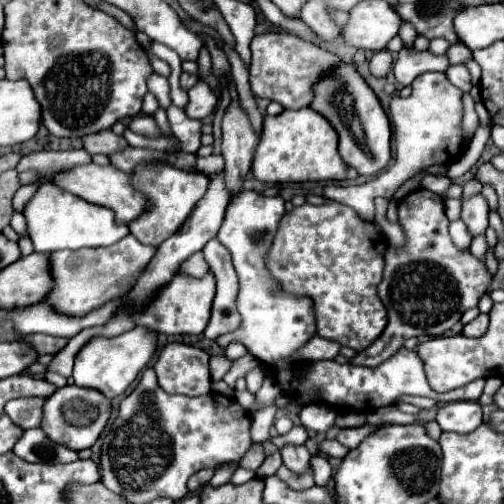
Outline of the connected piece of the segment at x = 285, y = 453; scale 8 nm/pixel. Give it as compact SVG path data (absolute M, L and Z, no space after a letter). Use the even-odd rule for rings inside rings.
M282 446L280 450L284 466L288 466L296 474L304 474L310 466L310 452L306 446Z

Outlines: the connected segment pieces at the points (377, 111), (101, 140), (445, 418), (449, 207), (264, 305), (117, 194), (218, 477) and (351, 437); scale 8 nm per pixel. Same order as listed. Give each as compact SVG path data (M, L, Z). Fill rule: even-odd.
M342 62L324 72L314 84L314 98L310 108L320 112L338 132L338 152L342 160L356 168L362 176L374 176L390 162L390 120L368 82L358 74L352 62ZM362 128L362 134L360 134Z
M102 130L98 134L90 134L82 138L82 148L90 154L110 154L118 148L126 148L128 142L122 136L116 136L112 130Z
M448 402L438 408L436 420L444 432L466 434L482 424L482 406L478 402Z
M448 198L444 204L446 204L446 216L448 216L448 220L450 220L450 222L458 220L458 218L460 218L460 210L462 210L462 202Z
M240 190L230 198L224 222L216 236L232 254L232 262L240 278L238 312L242 314L242 328L238 328L238 332L220 336L216 344L220 348L226 348L230 342L236 340L244 344L246 350L252 352L262 366L274 366L276 360L292 356L316 334L312 300L294 298L280 292L270 272L266 270L266 256L282 216L284 200L280 196L268 198L252 190Z
M88 162L88 164L80 164L80 166L74 166L74 168L64 170L64 172L52 172L50 176L40 176L34 170L26 170L20 174L20 184L40 184L42 180L46 180L54 186L58 184L58 188L62 188L66 192L74 192L76 196L80 196L86 202L112 208L116 212L116 220L124 222L124 224L130 224L134 218L138 218L144 212L144 208L148 208L148 200L142 198L142 194L136 188L132 188L130 176L126 172L120 172L118 168L114 168L110 164L98 166L94 162Z
M226 462L226 464L222 464L222 466L216 470L216 474L214 474L214 478L210 480L210 484L220 486L220 484L230 482L232 474L236 472L236 468L238 468L238 462Z
M364 424L364 426L360 426L360 428L348 428L348 430L342 430L340 434L338 434L338 442L340 444L344 444L346 448L356 448L370 432L374 432L376 428L374 426L370 426L370 424Z

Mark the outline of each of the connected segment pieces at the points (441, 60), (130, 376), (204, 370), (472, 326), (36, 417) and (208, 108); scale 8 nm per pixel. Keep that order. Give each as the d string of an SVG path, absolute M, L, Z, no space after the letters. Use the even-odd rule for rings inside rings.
M402 48L392 64L392 72L402 86L410 86L422 72L446 72L450 66L448 56L436 56L432 52L420 52L416 48Z
M136 326L114 338L106 338L106 336L90 338L90 342L86 342L82 350L76 354L76 362L74 362L76 386L102 390L102 394L110 400L120 396L136 380L138 372L146 368L146 364L156 352L156 342L158 342L158 334L144 326Z
M170 342L162 348L154 370L160 386L168 394L204 396L210 394L210 356L194 346L182 342Z
M478 314L472 322L464 324L462 334L468 336L468 338L478 338L486 332L486 328L488 328L488 314Z
M18 398L6 404L6 414L16 426L20 426L22 430L30 430L40 426L42 406L44 406L42 398Z
M198 80L198 84L188 90L188 96L190 96L190 100L188 100L186 108L184 108L188 118L202 120L202 118L212 114L214 106L216 106L216 96L212 94L212 90L208 88L206 82Z

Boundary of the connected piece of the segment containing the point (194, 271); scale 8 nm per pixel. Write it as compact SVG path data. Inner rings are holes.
M202 250L194 252L188 260L184 260L184 262L180 264L180 272L192 274L192 276L204 276L206 272L210 272L210 268L208 268L208 264L206 264L206 260L204 260Z

